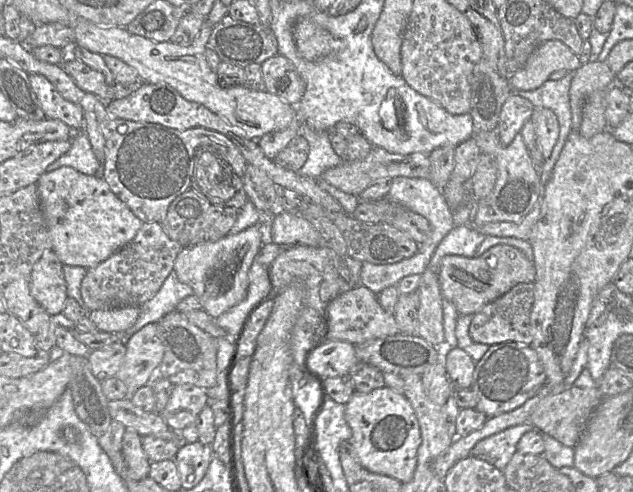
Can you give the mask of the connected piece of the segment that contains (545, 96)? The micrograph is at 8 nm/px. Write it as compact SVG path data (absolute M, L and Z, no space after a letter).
M570 71L567 75L562 78L561 80L553 81L547 80L544 82L539 88L532 90L532 91L513 91L518 96L521 96L528 101L530 101L534 107L543 107L550 109L556 115L559 123L559 136L557 142L552 150L550 157L545 160L544 166L542 168L542 172L540 174L540 181L541 181L541 197L542 197L542 188L543 186L549 181L555 163L559 159L560 153L565 145L566 139L570 132L572 131L571 123L572 123L572 113L570 109L570 98L569 98L569 91L572 78L574 76L575 71Z

